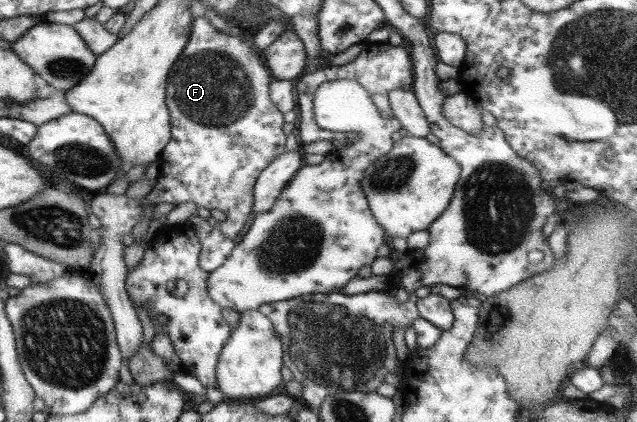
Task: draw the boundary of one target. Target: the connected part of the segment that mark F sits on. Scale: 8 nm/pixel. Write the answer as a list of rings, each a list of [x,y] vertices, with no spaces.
[[[205,16],[192,17],[188,40],[167,73],[164,102],[170,119],[170,139],[157,160],[160,171],[155,187],[146,196],[153,206],[191,202],[197,208],[225,213],[226,218],[218,228],[231,240],[241,231],[252,211],[255,180],[285,151],[282,113],[269,99],[271,75],[250,46],[241,36],[216,30]]]

